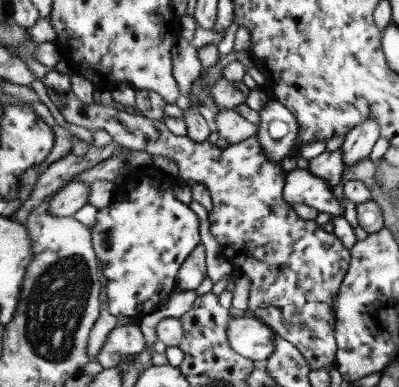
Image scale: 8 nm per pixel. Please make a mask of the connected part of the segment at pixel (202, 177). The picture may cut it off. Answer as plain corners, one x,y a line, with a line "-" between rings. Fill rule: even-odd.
56,70
50,71
42,78
42,82
45,84
47,95
51,102
59,109
59,112
64,116
68,123
83,126
91,132
96,130
105,130
112,136
112,140
114,142
132,151
146,151
154,157
165,156
171,158
178,163
180,180
188,182
195,181
205,185
210,192
213,202
213,210
208,214
211,234
220,244
223,256
228,259
233,268
248,276
252,282
250,285
248,308
254,312
254,316
261,318
266,324
269,324
282,338
289,340
292,344
294,344
294,346
297,346
300,349
300,352
308,359
312,371
320,369
326,369
328,371
332,368
332,366
337,366
339,345
337,342
337,312
335,304
336,299
339,296
339,290
343,285
343,280
347,276
349,266
351,265
351,250
348,250
344,244
342,244
342,240
340,240
336,234
333,234
333,232
328,234
328,232
324,230
323,226
317,224
314,219
303,220
300,216
298,216
298,214
296,214
296,212
294,212
294,208
292,208
291,203
288,202
283,195
284,187
287,185
288,169
282,167
280,162
273,162
271,158
267,157
267,154
262,148
262,142
259,141
257,135
251,136
242,142
228,145
226,148
220,148
215,144
210,144
209,140
205,140
204,142
194,142
189,136
176,136
176,134
167,127
165,121
154,120
145,117
142,114
129,114
128,112
116,109
115,106
108,107
106,105
99,105
95,103
84,104
82,100
79,100
76,97
71,83
71,75
69,74
61,73

